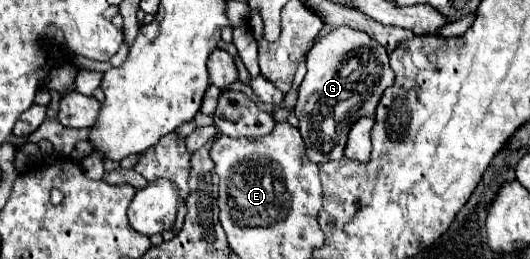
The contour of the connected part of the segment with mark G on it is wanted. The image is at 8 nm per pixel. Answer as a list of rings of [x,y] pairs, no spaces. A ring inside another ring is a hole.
[[[337,27],[319,39],[307,55],[307,75],[299,87],[299,99],[295,105],[307,159],[311,163],[341,159],[351,125],[357,119],[375,113],[375,107],[383,91],[393,83],[393,77],[389,53],[381,45],[375,45],[367,33]]]

